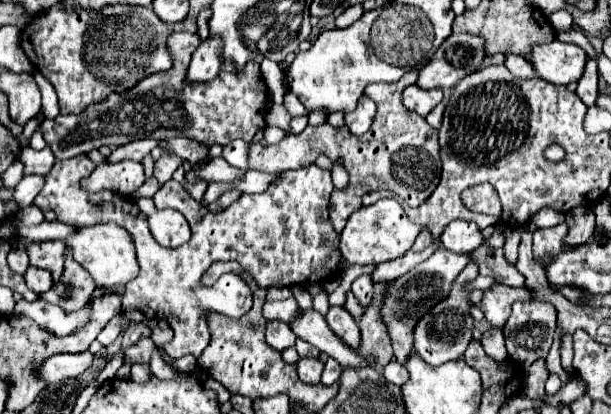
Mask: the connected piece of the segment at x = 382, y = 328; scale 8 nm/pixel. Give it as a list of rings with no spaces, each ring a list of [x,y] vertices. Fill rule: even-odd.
[[[384,281],[374,285],[372,305],[366,309],[364,317],[358,323],[362,331],[362,343],[358,349],[364,349],[364,353],[376,353],[376,361],[380,361],[380,367],[390,363],[392,359],[392,339],[388,333],[388,325],[380,313],[388,285],[390,283],[384,283]]]

